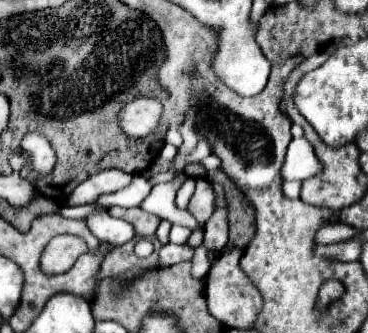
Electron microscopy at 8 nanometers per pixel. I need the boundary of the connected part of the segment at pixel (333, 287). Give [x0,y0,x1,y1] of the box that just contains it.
[319,281,343,309]

